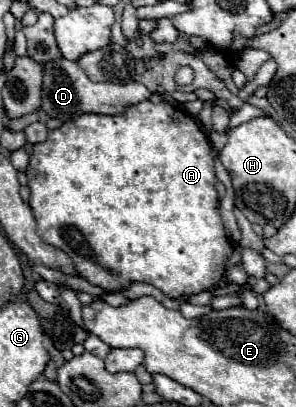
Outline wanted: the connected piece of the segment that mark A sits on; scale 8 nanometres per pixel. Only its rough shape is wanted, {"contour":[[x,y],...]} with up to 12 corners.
{"contour":[[151,100],[31,148],[37,234],[105,290],[213,288],[211,144]]}

